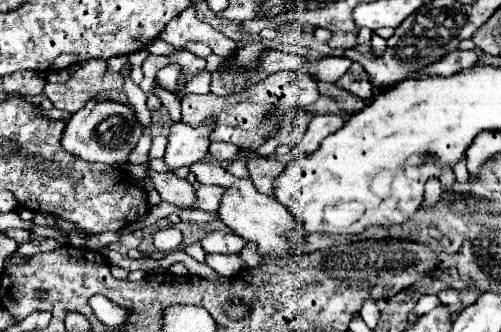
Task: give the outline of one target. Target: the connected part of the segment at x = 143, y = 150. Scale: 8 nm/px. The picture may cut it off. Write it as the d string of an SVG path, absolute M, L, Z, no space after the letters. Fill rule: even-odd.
M144 132L144 136L138 140L136 148L130 152L130 158L128 158L128 162L132 162L132 164L146 162L146 160L148 160L148 150L150 150L150 140L152 140L150 132Z

